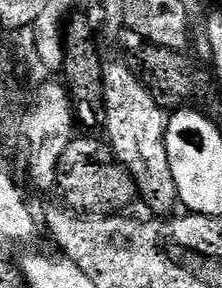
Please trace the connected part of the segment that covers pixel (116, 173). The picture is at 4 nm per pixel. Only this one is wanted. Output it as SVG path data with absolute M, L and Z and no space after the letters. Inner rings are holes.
M78 135L74 140L68 143L64 155L60 155L60 163L58 164L58 180L56 182L57 192L62 192L62 197L67 206L73 212L82 215L118 215L129 207L138 197L138 188L132 179L132 175L125 167L114 158L114 154L105 140L98 141L94 135Z

